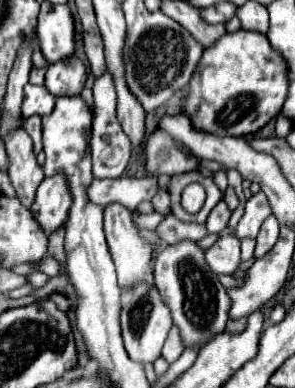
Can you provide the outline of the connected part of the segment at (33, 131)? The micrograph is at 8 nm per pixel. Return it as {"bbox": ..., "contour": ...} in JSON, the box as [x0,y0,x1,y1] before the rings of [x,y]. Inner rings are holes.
{"bbox":[22,115,42,153],"contour":[[[40,115],[28,117],[28,119],[24,119],[22,127],[34,141],[34,153],[40,153],[42,151],[42,117]]]}

